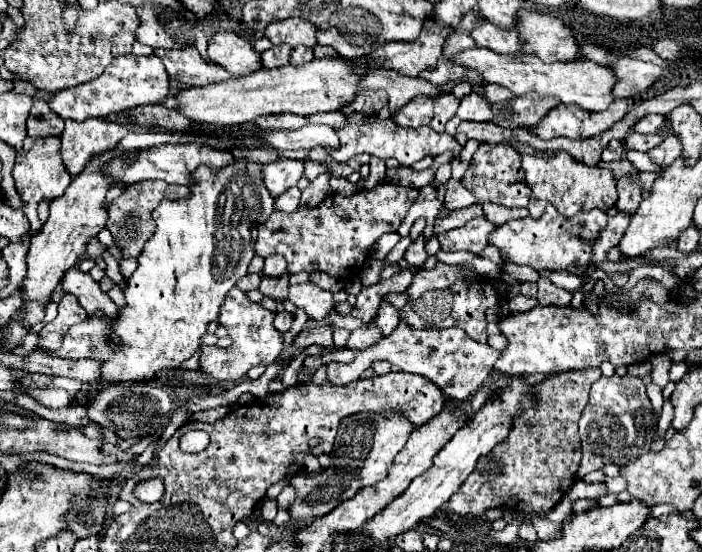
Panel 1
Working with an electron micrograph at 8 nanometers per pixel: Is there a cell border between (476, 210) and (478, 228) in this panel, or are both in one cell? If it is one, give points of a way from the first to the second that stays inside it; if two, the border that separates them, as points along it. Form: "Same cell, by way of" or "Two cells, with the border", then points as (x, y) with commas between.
Two cells, with the border (437, 235), (442, 232), (455, 230), (474, 218), (484, 216)

